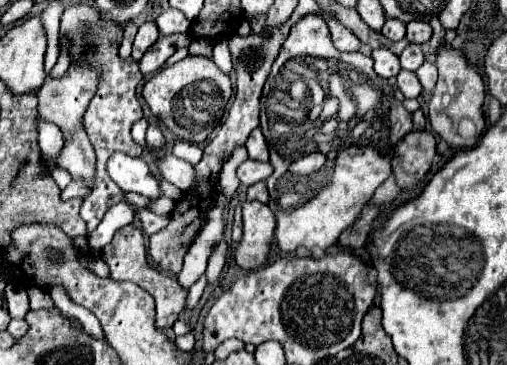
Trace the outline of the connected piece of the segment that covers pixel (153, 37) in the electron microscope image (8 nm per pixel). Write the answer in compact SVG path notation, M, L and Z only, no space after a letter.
M143 23L137 31L137 37L135 37L135 43L133 43L133 59L139 61L143 57L143 53L159 39L159 29L155 23Z

